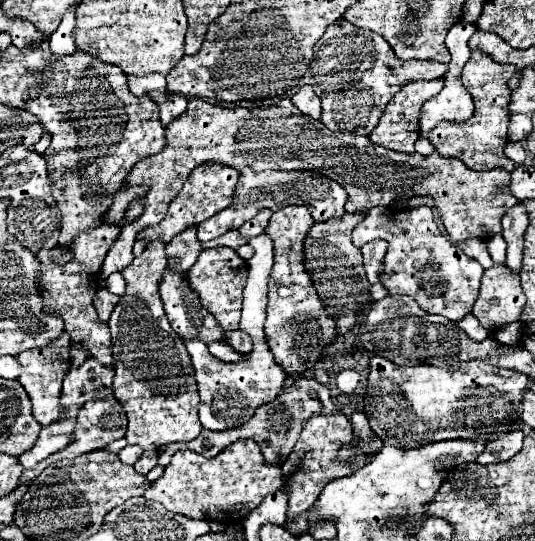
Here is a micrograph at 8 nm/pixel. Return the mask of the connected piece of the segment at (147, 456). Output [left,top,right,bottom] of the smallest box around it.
[134,452,156,474]

